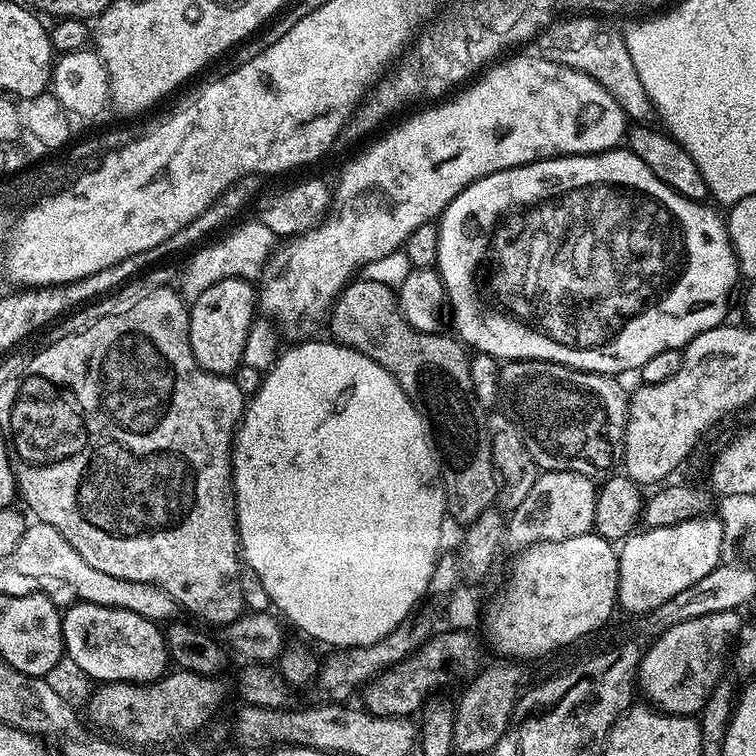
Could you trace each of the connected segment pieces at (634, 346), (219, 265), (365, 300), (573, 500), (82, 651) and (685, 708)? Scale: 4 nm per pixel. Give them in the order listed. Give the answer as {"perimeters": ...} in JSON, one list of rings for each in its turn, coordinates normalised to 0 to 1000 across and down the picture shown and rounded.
{"perimeters":[[[[816,193],[807,201],[790,201],[782,206],[737,206],[734,212],[713,212],[705,217],[692,217],[684,222],[675,225],[664,225],[659,230],[648,230],[643,235],[638,235],[632,241],[627,241],[620,249],[614,249],[601,263],[590,271],[586,280],[579,287],[579,341],[575,353],[582,361],[587,384],[590,388],[590,402],[595,409],[595,423],[598,418],[598,429],[602,443],[626,467],[640,467],[652,471],[660,479],[671,479],[673,476],[721,476],[722,479],[733,479],[734,481],[747,481],[751,487],[762,487],[767,492],[792,492],[795,495],[820,495],[815,492],[836,492],[840,493],[854,479],[860,479],[860,474],[865,474],[865,468],[876,468],[884,460],[896,463],[903,462],[919,444],[929,442],[940,434],[951,434],[954,429],[964,422],[963,401],[968,397],[968,385],[974,381],[974,370],[980,369],[979,353],[974,349],[974,337],[968,329],[968,321],[963,313],[963,303],[959,292],[946,280],[946,274],[935,275],[935,269],[923,265],[909,265],[902,262],[902,257],[897,257],[892,251],[886,251],[886,246],[881,246],[870,235],[865,235],[865,230],[860,225],[860,220],[854,220],[854,214],[849,214],[849,209],[844,209],[829,194]]],[[[333,288],[329,296],[316,296],[306,303],[308,307],[298,317],[291,317],[276,328],[261,327],[253,335],[254,345],[250,347],[249,356],[241,360],[241,386],[250,398],[259,397],[267,389],[267,384],[295,370],[339,373],[348,366],[349,356],[366,327],[368,313],[351,296],[345,296],[343,290]]],[[[471,368],[456,376],[433,423],[443,454],[468,460],[500,479],[556,544],[582,604],[591,681],[597,687],[599,683],[610,696],[624,693],[638,675],[657,665],[659,626],[651,604],[648,556],[646,561],[640,552],[643,542],[634,534],[623,503],[620,462],[598,442],[549,439],[529,413],[525,388],[516,378],[493,370]]],[[[721,624],[709,631],[706,644],[696,659],[671,684],[671,724],[692,728],[702,720],[743,717],[749,712],[765,712],[784,702],[786,669],[791,640],[775,624]]],[[[91,799],[83,806],[79,827],[89,872],[95,872],[99,888],[115,894],[118,901],[194,905],[210,899],[224,888],[222,857],[217,853],[213,827],[205,820],[188,817],[188,812],[128,799]]],[[[951,808],[948,812],[931,812],[923,819],[894,824],[884,835],[866,843],[862,854],[853,858],[847,872],[844,902],[849,913],[860,921],[858,927],[874,940],[890,947],[922,946],[934,931],[944,907],[960,878],[960,865],[966,862],[981,824],[975,808]]]]}

